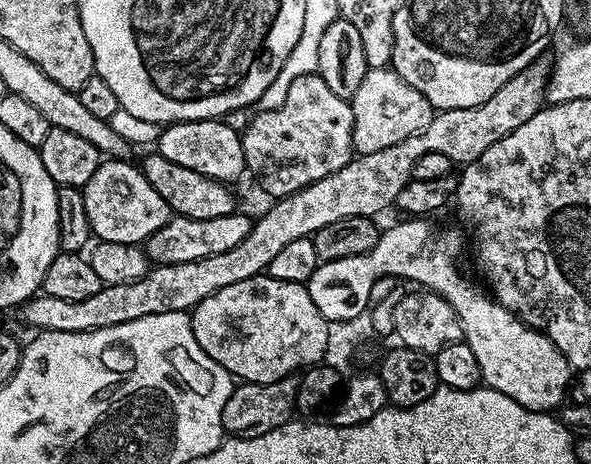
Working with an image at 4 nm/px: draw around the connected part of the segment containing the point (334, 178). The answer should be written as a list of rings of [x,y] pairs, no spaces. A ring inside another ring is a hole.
[[[541,57],[510,77],[510,81],[506,81],[490,101],[470,109],[436,111],[425,131],[406,137],[406,141],[398,141],[398,145],[390,145],[390,149],[357,154],[346,166],[338,169],[338,173],[330,173],[285,199],[275,200],[271,204],[273,207],[253,222],[245,240],[227,253],[214,253],[214,257],[202,257],[202,261],[182,261],[182,265],[153,266],[146,277],[126,285],[101,286],[100,291],[94,293],[94,297],[86,297],[86,301],[61,301],[58,297],[40,293],[20,304],[20,319],[26,326],[36,327],[32,329],[37,332],[86,333],[94,329],[110,329],[110,325],[126,325],[126,321],[138,321],[138,317],[154,317],[154,313],[191,312],[192,308],[210,297],[210,293],[218,293],[218,289],[226,289],[226,285],[246,281],[246,277],[265,274],[270,261],[274,261],[274,256],[284,246],[290,245],[290,241],[307,239],[318,229],[326,229],[326,225],[334,225],[334,221],[342,221],[346,217],[376,217],[379,211],[391,208],[398,193],[402,193],[402,185],[412,178],[418,157],[426,157],[426,153],[442,153],[450,157],[453,165],[473,163],[482,157],[494,141],[502,141],[506,133],[514,133],[518,125],[530,121],[530,117],[545,106],[546,84],[550,78],[550,63],[546,60]]]

